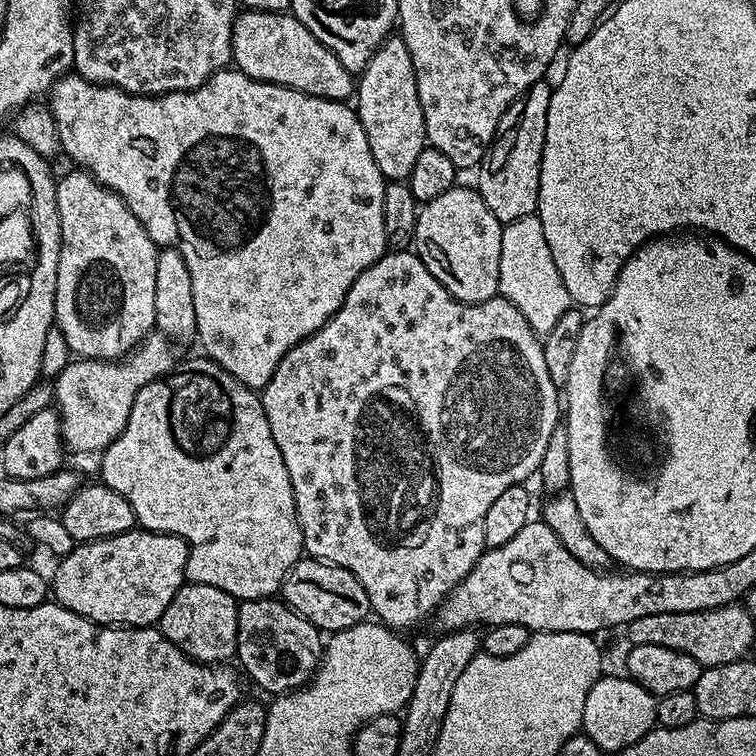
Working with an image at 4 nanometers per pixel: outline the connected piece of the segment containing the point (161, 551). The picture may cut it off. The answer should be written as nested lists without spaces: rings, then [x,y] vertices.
[[[133,530],[105,540],[80,542],[57,563],[56,572],[50,578],[50,592],[55,603],[66,606],[66,610],[74,610],[74,614],[95,624],[129,628],[156,626],[166,606],[170,606],[170,598],[174,598],[174,594],[186,582],[184,571],[188,550],[188,543],[180,536],[147,530]]]

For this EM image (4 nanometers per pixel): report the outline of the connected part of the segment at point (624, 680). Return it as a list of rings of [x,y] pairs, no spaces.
[[[601,675],[600,679],[594,682],[590,694],[586,694],[583,735],[589,736],[604,753],[619,754],[623,748],[630,747],[657,727],[656,702],[657,697],[627,675]]]

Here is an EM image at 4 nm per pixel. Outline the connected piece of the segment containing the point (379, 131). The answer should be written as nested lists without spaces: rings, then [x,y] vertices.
[[[399,34],[389,36],[359,73],[354,88],[354,107],[356,117],[362,122],[362,130],[366,130],[370,154],[374,154],[374,162],[378,162],[378,170],[385,181],[407,181],[410,170],[414,170],[414,161],[426,147],[428,135],[422,118],[422,102],[418,102],[410,50],[406,50]]]

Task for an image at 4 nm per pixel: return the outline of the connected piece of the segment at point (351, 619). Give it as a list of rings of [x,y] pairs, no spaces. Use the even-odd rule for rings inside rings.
[[[302,558],[286,574],[282,599],[324,634],[341,632],[355,624],[365,623],[370,616],[366,590],[362,590],[362,582],[358,582],[350,570],[311,558]]]

